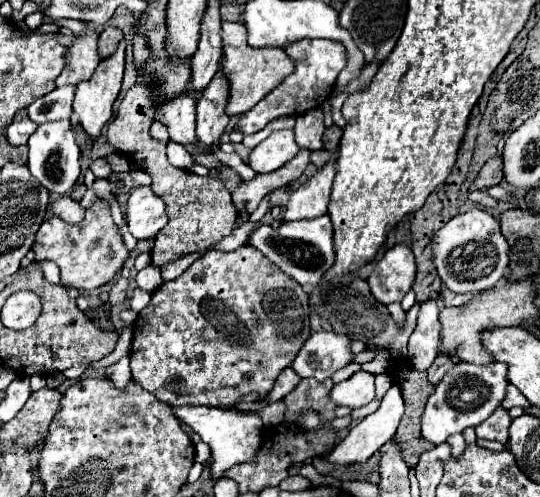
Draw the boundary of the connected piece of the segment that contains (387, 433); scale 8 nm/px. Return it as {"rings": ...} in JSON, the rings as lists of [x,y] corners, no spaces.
{"rings":[[[392,385],[388,389],[388,393],[384,395],[382,399],[382,405],[378,411],[374,411],[372,415],[364,417],[360,423],[356,423],[350,433],[332,449],[330,455],[326,455],[326,459],[330,463],[336,463],[336,465],[350,465],[350,463],[362,463],[362,461],[368,461],[398,429],[398,423],[400,423],[400,417],[404,413],[404,401],[402,401],[402,393],[396,385]]]}

